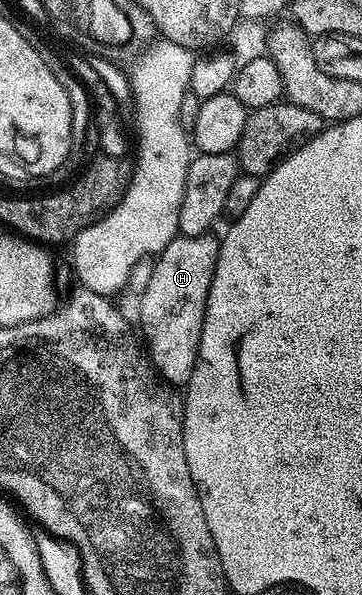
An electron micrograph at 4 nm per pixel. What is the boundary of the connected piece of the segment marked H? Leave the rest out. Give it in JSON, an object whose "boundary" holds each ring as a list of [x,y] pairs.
{"boundary":[[[213,235],[174,237],[152,262],[154,265],[149,273],[149,282],[141,293],[139,329],[149,359],[158,373],[174,387],[188,386],[195,371],[203,335],[207,295],[211,291],[211,279],[215,275],[220,246],[220,240],[216,236],[213,238]]]}

